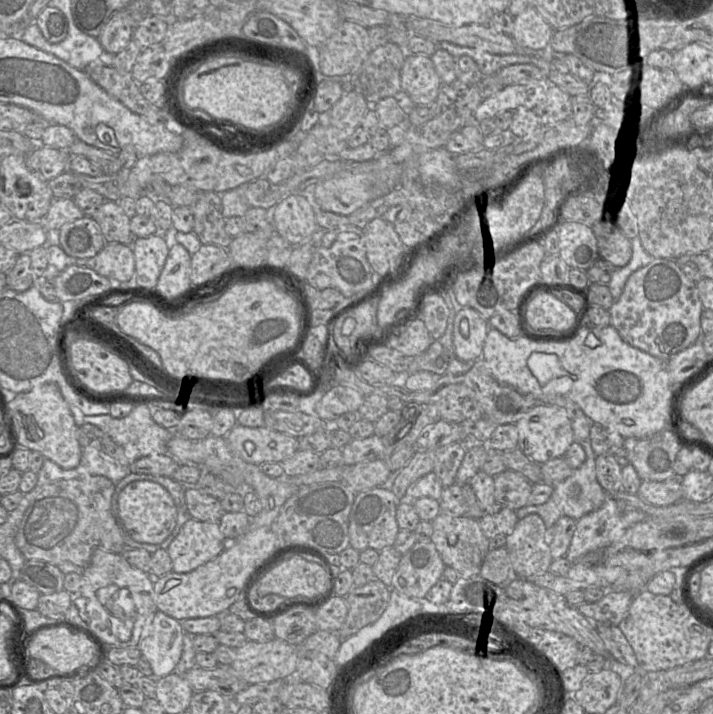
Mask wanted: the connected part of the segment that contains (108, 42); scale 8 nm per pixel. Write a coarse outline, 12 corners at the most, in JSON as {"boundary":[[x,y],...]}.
{"boundary":[[128,11],[112,15],[97,38],[115,55],[131,41]]}

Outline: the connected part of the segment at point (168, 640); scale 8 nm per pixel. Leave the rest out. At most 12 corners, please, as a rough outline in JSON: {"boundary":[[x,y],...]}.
{"boundary":[[158,610],[137,648],[154,678],[175,671],[184,634]]}

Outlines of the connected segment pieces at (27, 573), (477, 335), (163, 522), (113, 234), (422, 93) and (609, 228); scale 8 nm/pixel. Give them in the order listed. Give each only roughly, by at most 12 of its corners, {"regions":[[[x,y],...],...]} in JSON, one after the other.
{"regions":[[[26,560],[19,580],[41,595],[63,590],[57,565]],[[463,307],[453,322],[456,357],[482,356],[490,325]],[[137,480],[118,496],[128,534],[160,544],[176,526],[171,495]],[[106,200],[91,216],[107,243],[131,245],[130,218]],[[407,53],[401,88],[415,105],[436,101],[442,84],[431,56]],[[605,214],[592,225],[600,258],[616,268],[632,256],[631,238]]]}

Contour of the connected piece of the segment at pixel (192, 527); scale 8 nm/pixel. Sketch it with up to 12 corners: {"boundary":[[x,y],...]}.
{"boundary":[[190,518],[167,548],[172,571],[193,571],[226,543],[218,522]]}

